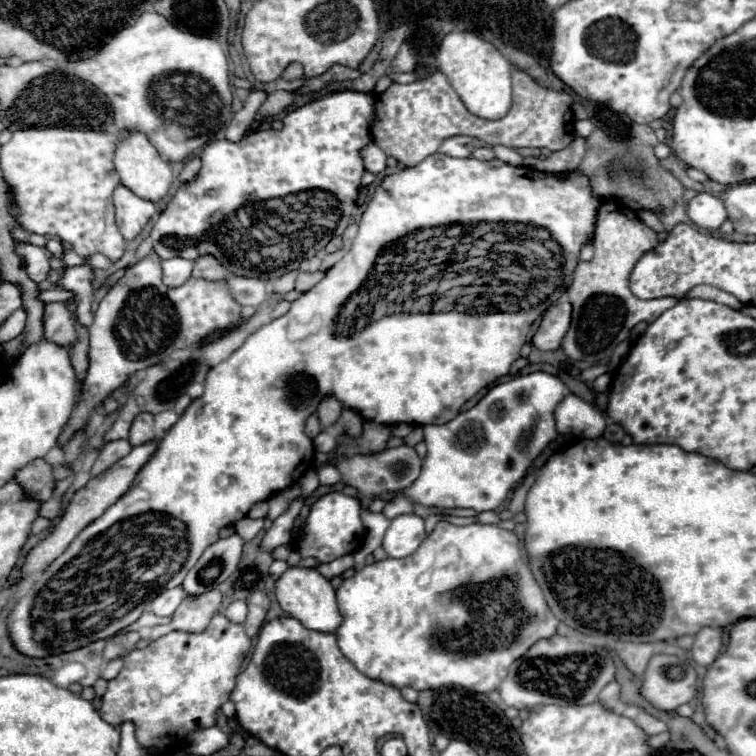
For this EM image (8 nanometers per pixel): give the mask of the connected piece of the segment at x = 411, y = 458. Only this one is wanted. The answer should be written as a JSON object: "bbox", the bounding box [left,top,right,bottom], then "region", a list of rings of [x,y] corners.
{"bbox":[338,445,422,497],"region":[[[406,445],[384,449],[378,453],[360,453],[360,455],[344,459],[342,465],[338,465],[342,473],[342,481],[354,487],[356,491],[360,491],[360,495],[364,497],[376,497],[382,493],[396,493],[400,489],[406,489],[420,475],[420,467],[422,467],[422,461],[418,459],[416,451]]]}

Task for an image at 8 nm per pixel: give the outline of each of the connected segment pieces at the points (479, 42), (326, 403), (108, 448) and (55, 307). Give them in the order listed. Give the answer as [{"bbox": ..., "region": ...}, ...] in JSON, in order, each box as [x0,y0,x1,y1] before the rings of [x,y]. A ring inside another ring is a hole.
[{"bbox":[426,33,512,119],"region":[[[448,33],[436,55],[436,63],[426,67],[426,71],[440,71],[448,77],[450,85],[456,89],[466,109],[482,119],[502,119],[512,105],[510,71],[512,65],[500,55],[500,51],[488,41],[476,37],[474,33]]]},{"bbox":[318,397,342,427],"region":[[[326,397],[326,399],[320,403],[320,407],[318,407],[320,425],[322,425],[322,427],[334,425],[334,423],[338,421],[340,413],[342,413],[342,405],[340,405],[334,397]]]},{"bbox":[92,439,132,477],"region":[[[116,439],[116,441],[106,443],[106,445],[102,447],[102,451],[100,451],[94,467],[92,467],[92,477],[96,477],[98,473],[106,471],[106,469],[108,469],[110,465],[114,465],[118,459],[126,457],[126,453],[130,453],[130,449],[132,449],[132,445],[130,445],[128,439]]]},{"bbox":[44,303,76,345],"region":[[[50,303],[46,305],[46,315],[44,315],[44,331],[46,339],[56,343],[56,345],[72,345],[76,341],[76,331],[74,331],[74,319],[70,311],[66,309],[64,303]]]}]

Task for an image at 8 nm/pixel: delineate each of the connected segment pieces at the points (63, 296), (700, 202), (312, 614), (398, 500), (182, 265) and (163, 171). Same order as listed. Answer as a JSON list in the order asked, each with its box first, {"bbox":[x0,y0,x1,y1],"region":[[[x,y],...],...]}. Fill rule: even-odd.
[{"bbox":[40,289,76,301],"region":[[[46,289],[46,291],[42,291],[40,293],[40,299],[44,299],[44,301],[68,301],[68,299],[74,299],[76,295],[72,293],[72,291],[66,291],[66,289]]]},{"bbox":[688,193,726,231],"region":[[[698,193],[688,203],[688,217],[698,227],[706,231],[716,231],[726,221],[726,209],[716,195]]]},{"bbox":[276,567,342,633],"region":[[[288,567],[276,581],[276,599],[280,607],[296,617],[304,627],[314,631],[326,631],[332,633],[342,623],[342,615],[336,605],[336,593],[330,581],[310,567]]]},{"bbox":[382,497,412,519],"region":[[[394,497],[392,501],[386,503],[386,507],[382,509],[382,513],[388,517],[388,519],[394,519],[402,513],[412,513],[412,501],[408,501],[406,497]]]},{"bbox":[162,257,194,287],"region":[[[174,257],[168,261],[162,261],[162,269],[164,269],[164,285],[166,287],[180,287],[184,285],[190,275],[192,275],[192,267],[194,263],[182,257]]]},{"bbox":[114,131,172,201],"region":[[[128,131],[126,137],[118,139],[116,151],[114,151],[114,165],[118,169],[118,175],[122,179],[122,185],[126,185],[130,191],[134,191],[138,197],[148,201],[160,201],[170,185],[172,185],[172,167],[168,161],[164,161],[156,147],[148,141],[148,137],[140,131]]]}]

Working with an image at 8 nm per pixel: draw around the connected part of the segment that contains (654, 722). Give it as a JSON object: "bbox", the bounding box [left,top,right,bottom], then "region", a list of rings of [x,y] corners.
{"bbox":[622,705,668,735],"region":[[[626,705],[624,711],[622,711],[622,715],[634,719],[634,721],[636,721],[636,723],[638,723],[638,725],[648,733],[648,735],[658,735],[658,733],[662,733],[662,731],[668,731],[668,725],[666,725],[664,721],[656,719],[654,715],[650,715],[650,713],[644,711],[642,707]]]}

